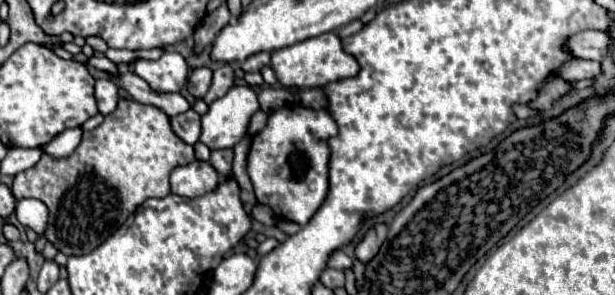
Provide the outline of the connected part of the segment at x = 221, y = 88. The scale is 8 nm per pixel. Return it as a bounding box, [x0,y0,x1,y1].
[203,64,233,104]

